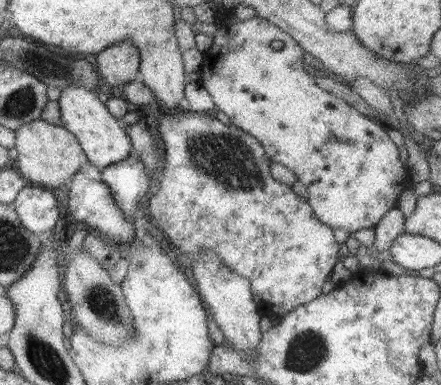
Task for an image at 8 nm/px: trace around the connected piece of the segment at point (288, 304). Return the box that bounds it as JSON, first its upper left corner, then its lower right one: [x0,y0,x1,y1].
[148,111,343,318]

